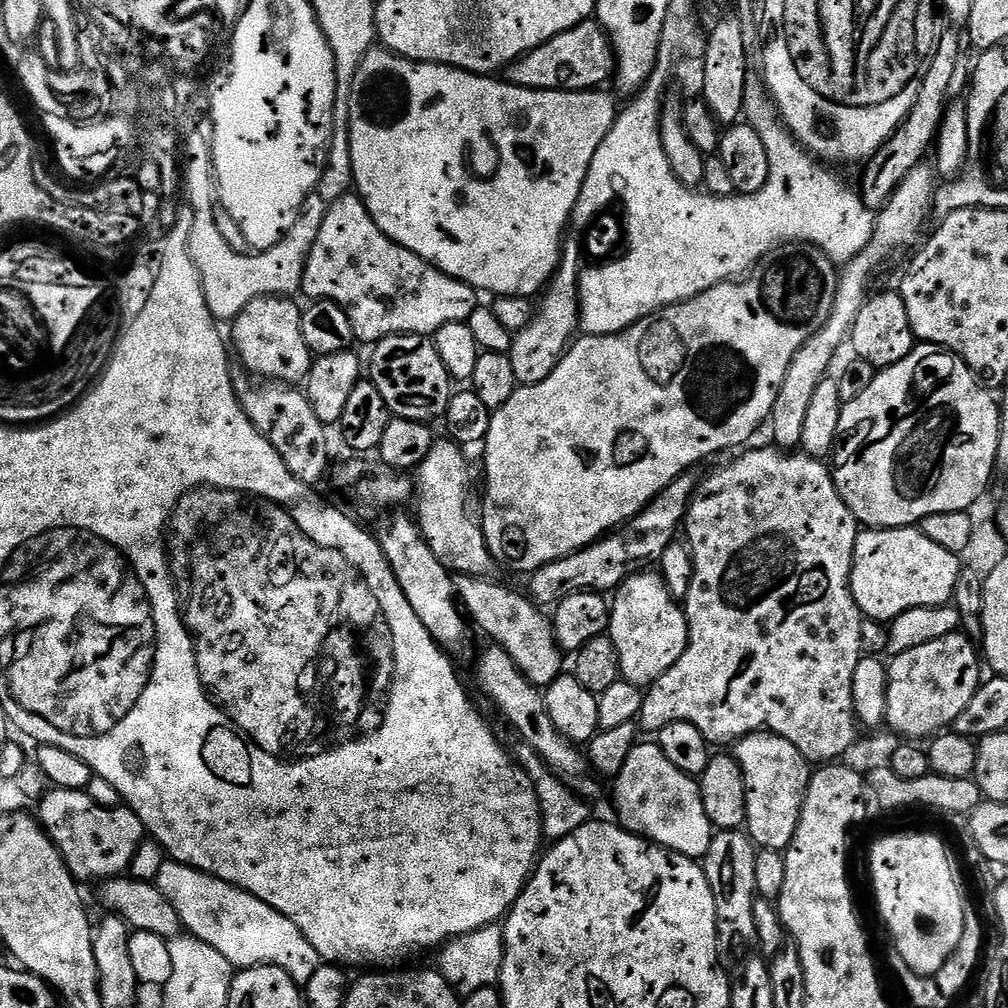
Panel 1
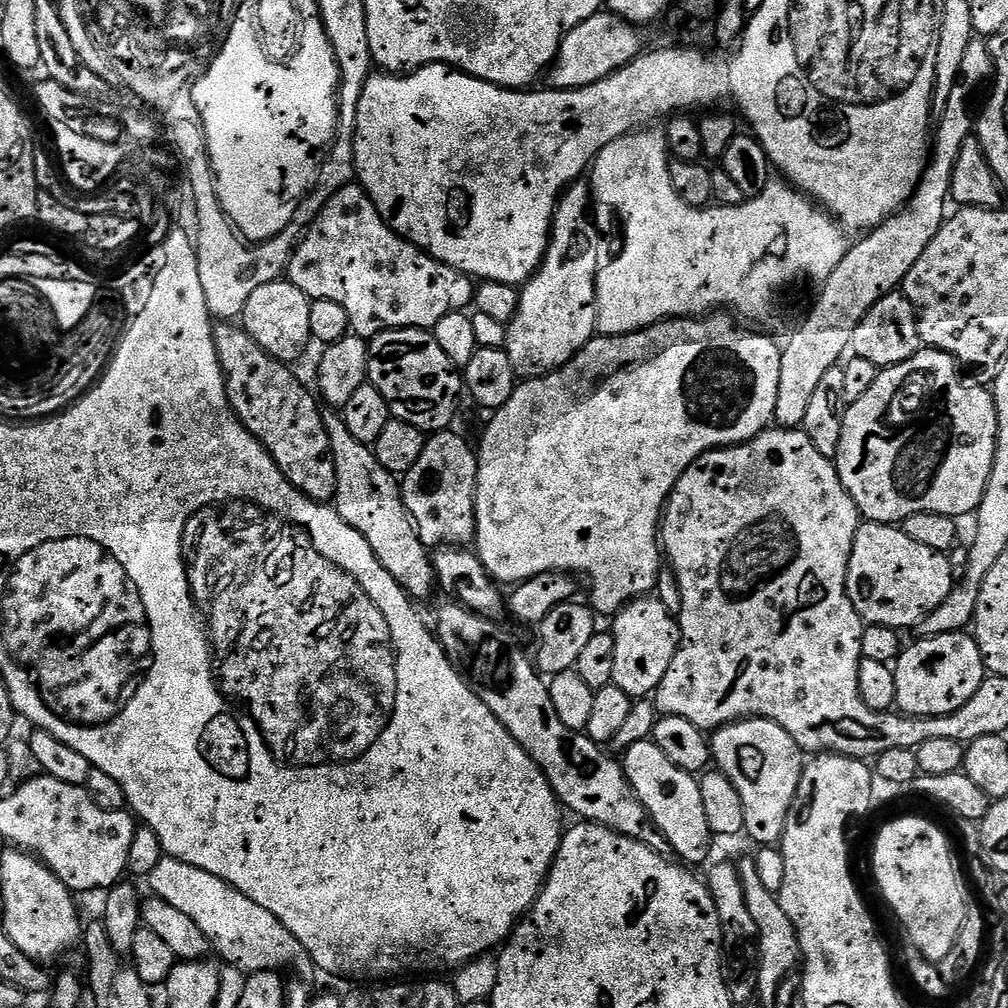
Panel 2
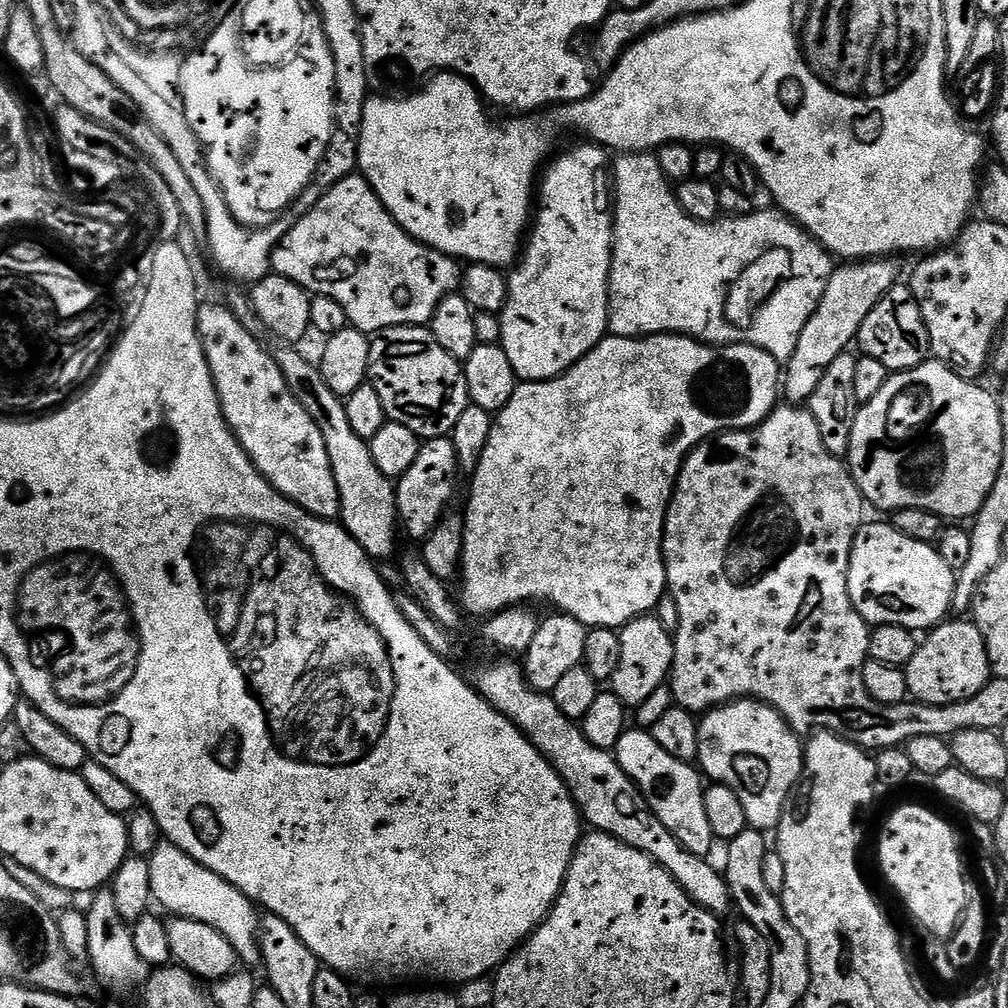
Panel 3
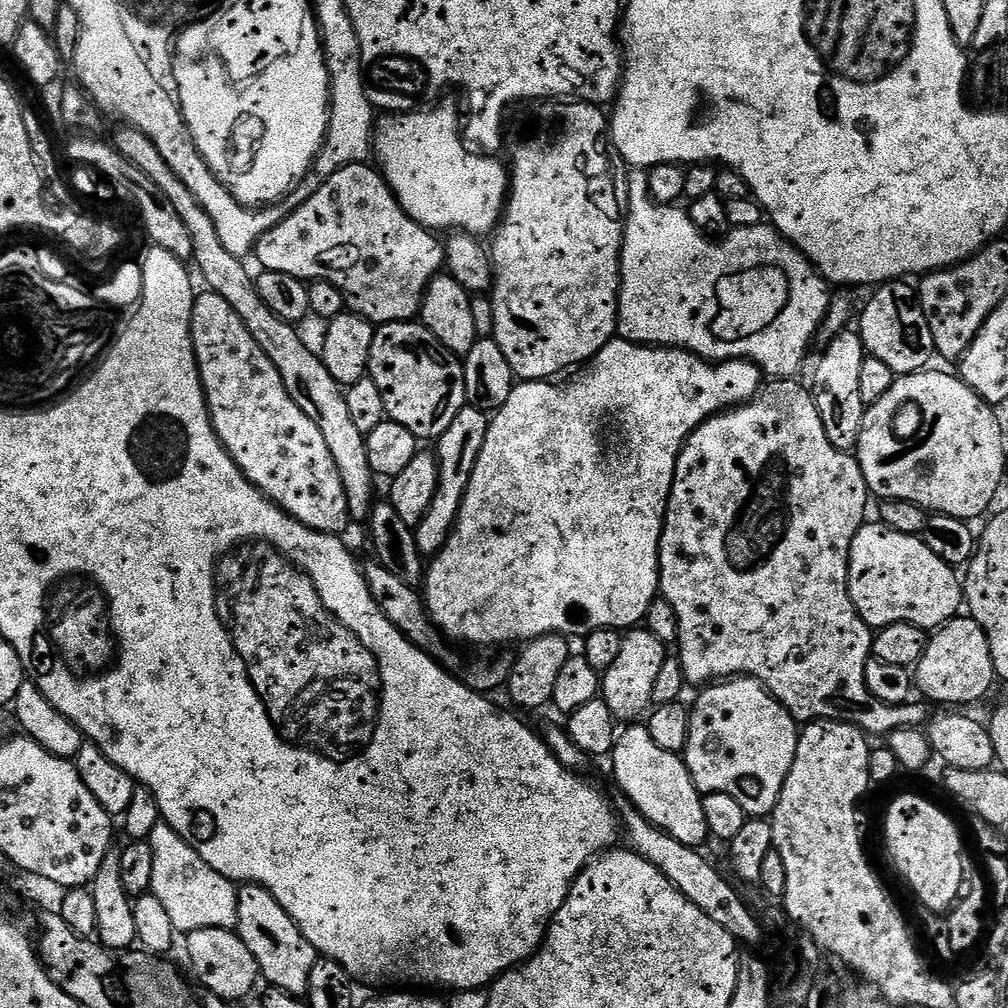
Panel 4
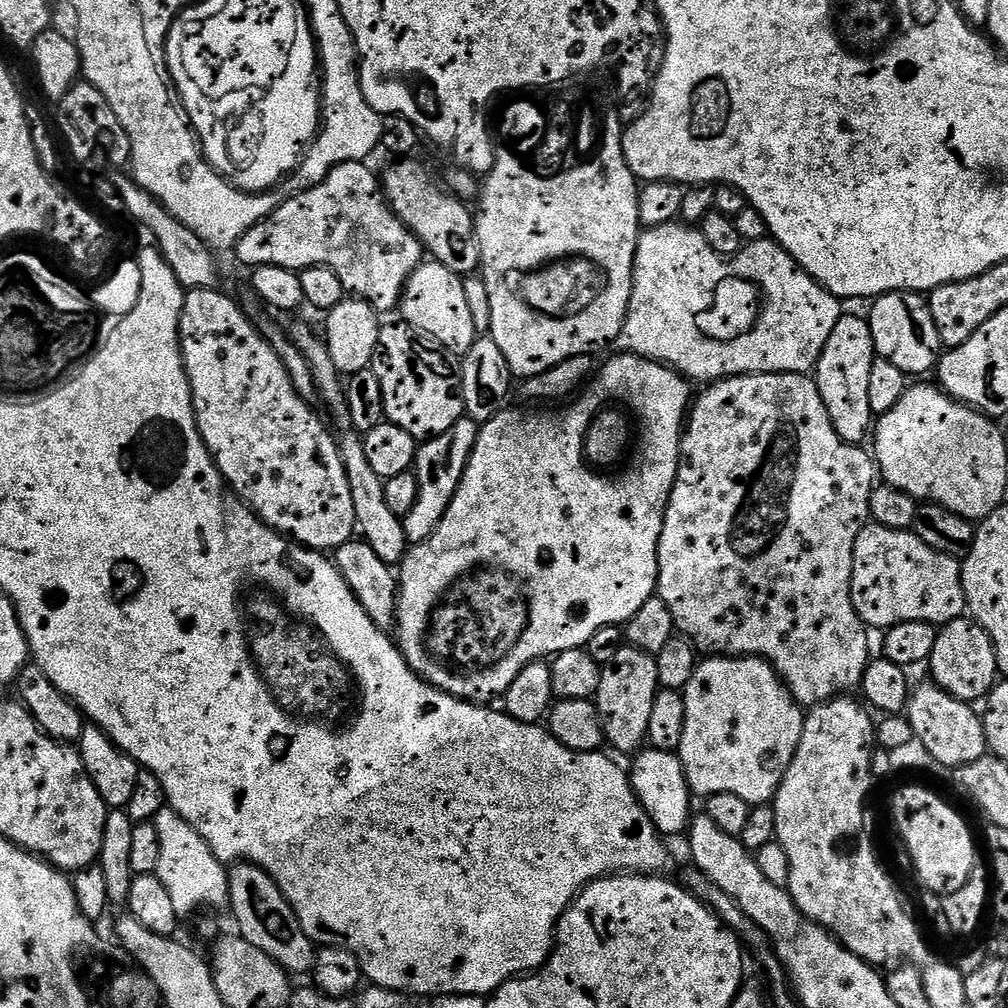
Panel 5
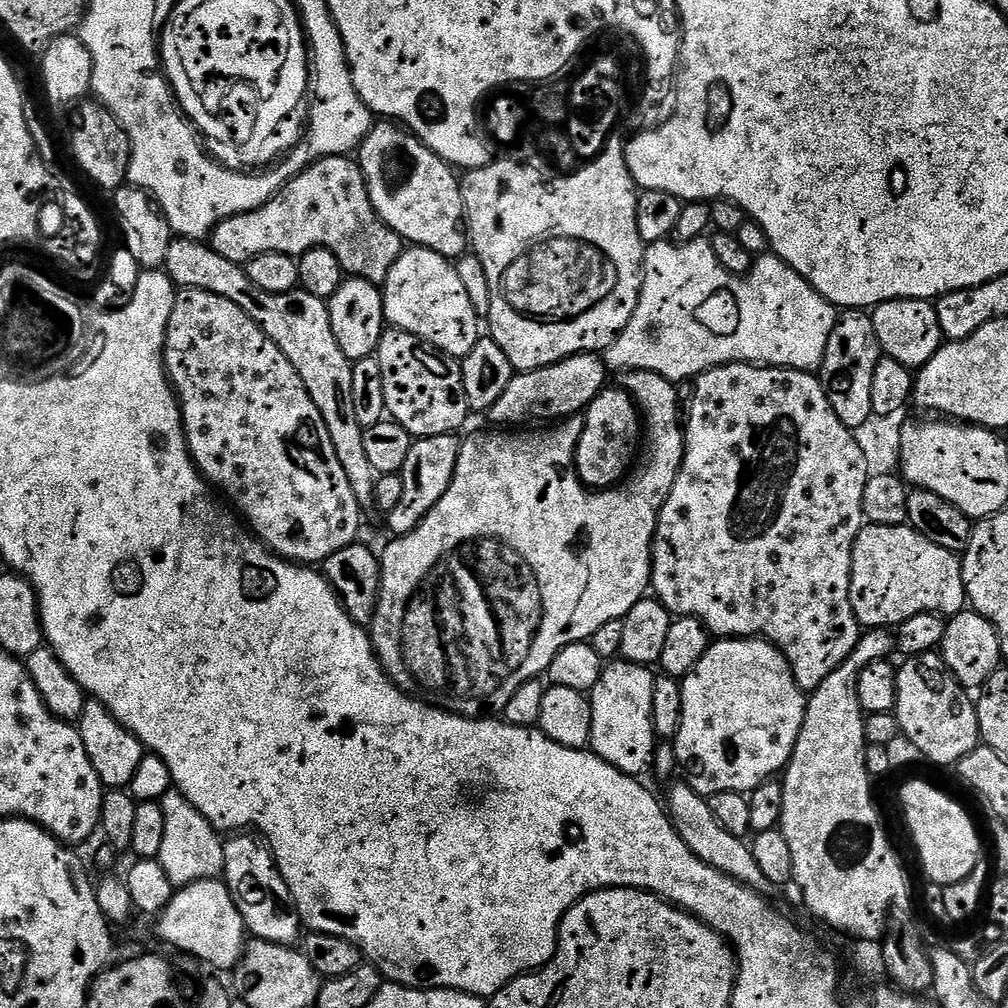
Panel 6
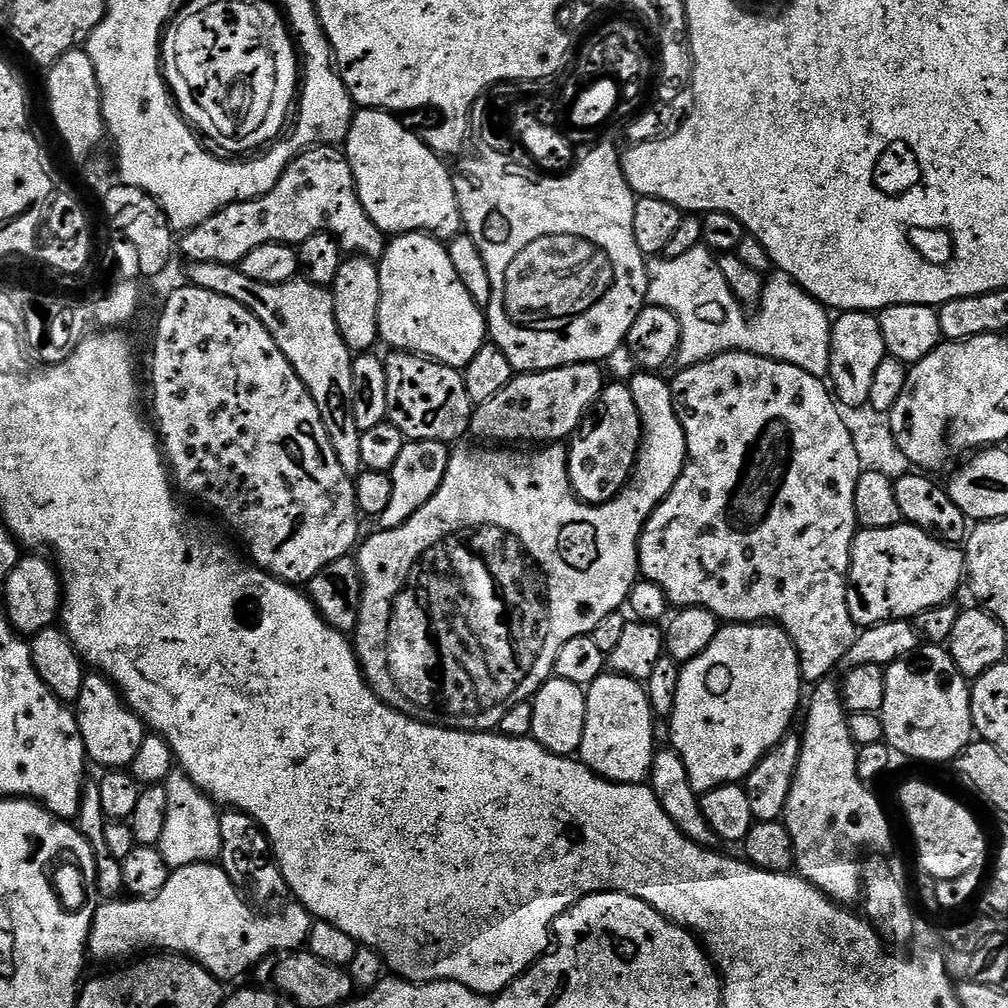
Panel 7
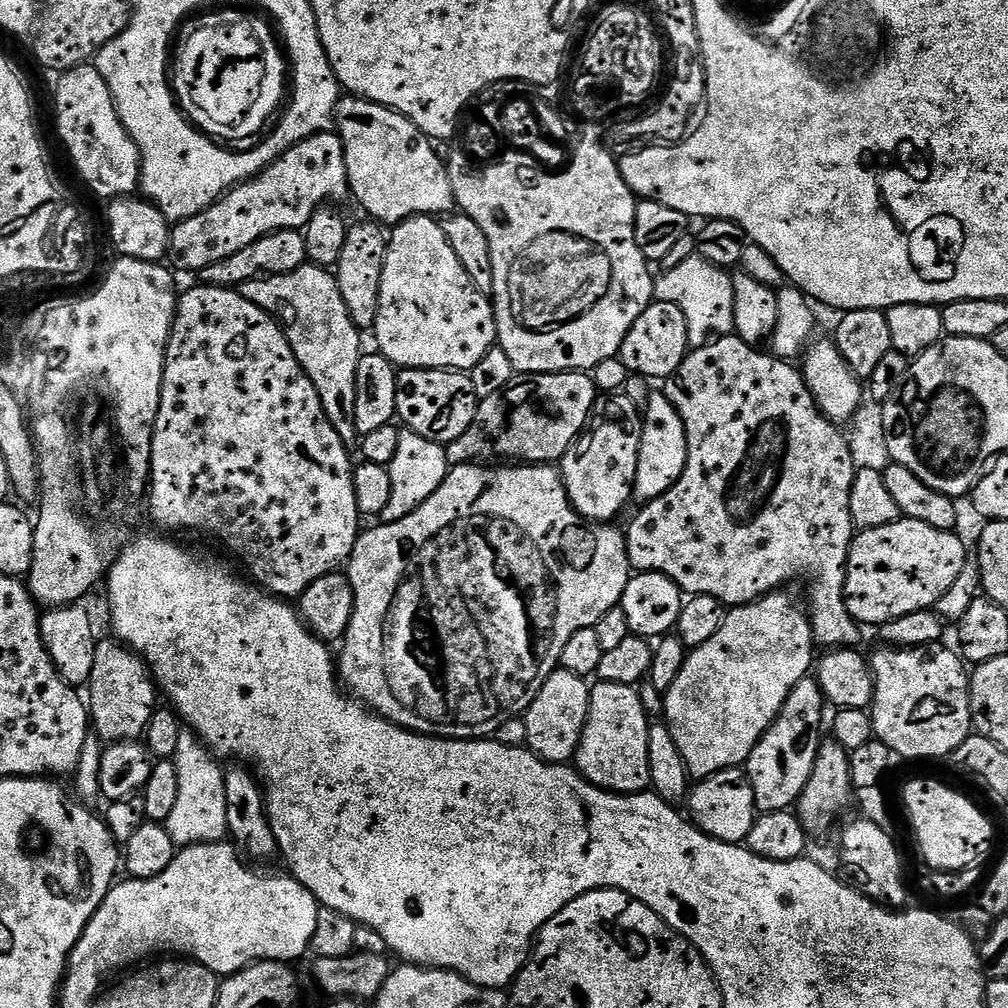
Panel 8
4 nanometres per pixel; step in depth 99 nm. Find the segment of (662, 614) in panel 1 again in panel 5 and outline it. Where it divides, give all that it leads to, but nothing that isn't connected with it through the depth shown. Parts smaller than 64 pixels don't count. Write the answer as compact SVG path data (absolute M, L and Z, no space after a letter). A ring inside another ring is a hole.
M625 646L618 650L614 662L603 665L594 703L600 711L604 739L609 745L613 744L620 752L635 753L645 743L650 726L650 709L660 689L658 666L653 653Z

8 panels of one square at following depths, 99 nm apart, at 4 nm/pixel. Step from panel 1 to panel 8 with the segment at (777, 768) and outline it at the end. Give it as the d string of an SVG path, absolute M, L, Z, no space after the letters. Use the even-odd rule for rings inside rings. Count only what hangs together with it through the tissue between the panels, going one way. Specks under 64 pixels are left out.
M777 590L753 604L733 607L724 617L722 630L718 630L710 642L702 642L702 646L689 651L682 674L678 674L678 678L674 678L674 686L663 693L663 719L677 743L689 777L697 781L727 768L747 765L754 746L758 746L768 727L775 722L786 698L790 698L790 690L794 690L794 686L813 671L814 641L809 613L805 609L803 612L784 594Z

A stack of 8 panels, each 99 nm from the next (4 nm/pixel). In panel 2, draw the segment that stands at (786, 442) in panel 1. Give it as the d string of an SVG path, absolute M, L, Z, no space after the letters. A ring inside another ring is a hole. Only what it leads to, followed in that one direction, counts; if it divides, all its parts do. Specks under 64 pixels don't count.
M972 39L970 46L966 46L962 67L958 69L958 82L954 90L950 90L950 98L946 98L946 110L938 113L935 121L930 155L924 165L924 173L916 183L915 192L900 211L861 235L864 237L849 247L846 258L834 266L834 274L819 285L820 297L809 310L808 317L801 322L800 329L789 338L788 345L783 345L780 353L782 375L778 377L778 406L774 417L779 427L800 428L803 425L815 388L820 385L826 370L837 367L845 359L852 346L854 330L858 330L862 318L866 318L868 311L883 296L889 296L903 285L906 274L914 270L914 262L918 262L926 246L934 242L934 234L938 234L946 219L944 203L950 200L956 159L965 142L974 136L972 88L978 87L983 80L991 81L993 76L994 65L988 40Z

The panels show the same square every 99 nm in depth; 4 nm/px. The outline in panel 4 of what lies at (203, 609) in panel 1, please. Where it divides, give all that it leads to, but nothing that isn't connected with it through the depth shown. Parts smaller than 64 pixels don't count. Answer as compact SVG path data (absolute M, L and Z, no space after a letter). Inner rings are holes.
M256 542L245 547L241 552L244 552L241 556L229 554L219 561L216 609L220 615L220 621L224 623L224 627L232 636L233 646L236 647L238 654L244 660L244 665L248 668L248 677L256 687L256 693L260 696L260 701L264 704L264 709L267 710L272 724L276 727L280 737L287 740L288 743L308 748L311 752L317 752L318 755L326 757L327 760L343 762L352 759L353 756L361 755L364 749L371 744L376 733L376 721L380 719L380 667L377 666L372 651L345 624L338 622L330 610L326 610L320 592L308 577L307 572L297 568L271 544Z

